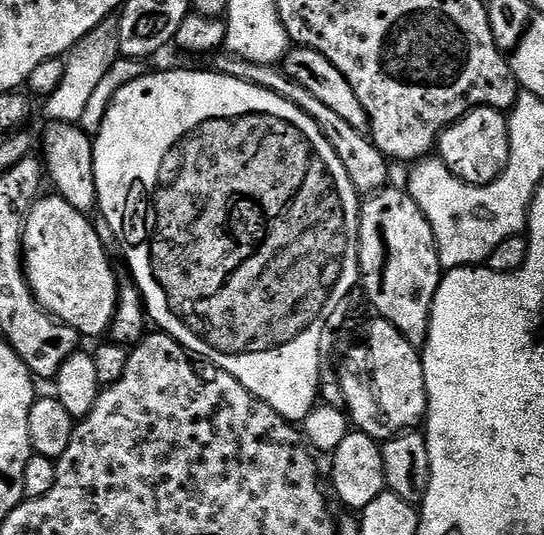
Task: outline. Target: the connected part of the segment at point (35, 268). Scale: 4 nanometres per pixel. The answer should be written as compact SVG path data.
M55 194L41 195L28 211L28 220L24 223L24 242L22 255L24 258L24 275L28 277L28 284L36 303L44 311L56 317L61 324L70 326L81 337L100 336L109 331L112 318L116 313L116 293L118 279L112 264L108 261L108 252L91 224L89 217L83 212L74 210L70 202L66 202Z

